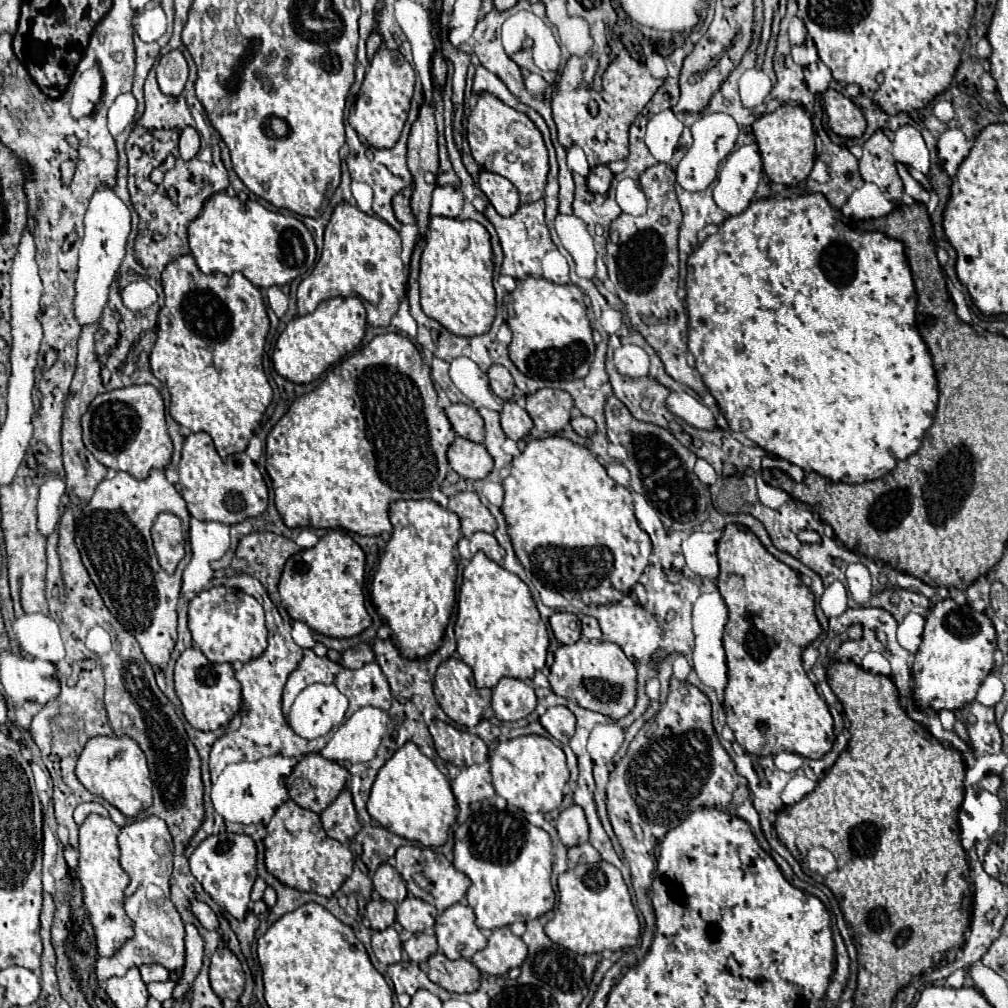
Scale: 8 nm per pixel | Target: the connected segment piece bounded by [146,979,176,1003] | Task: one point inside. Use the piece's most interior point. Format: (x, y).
(161, 991)

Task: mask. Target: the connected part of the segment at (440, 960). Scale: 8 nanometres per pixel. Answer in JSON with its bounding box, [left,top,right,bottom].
[426,951,480,993]

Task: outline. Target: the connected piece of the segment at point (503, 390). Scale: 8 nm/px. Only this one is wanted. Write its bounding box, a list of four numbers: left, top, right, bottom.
[488,365,516,401]

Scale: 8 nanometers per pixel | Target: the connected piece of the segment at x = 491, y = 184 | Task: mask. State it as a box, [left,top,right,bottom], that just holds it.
[478,171,520,217]

